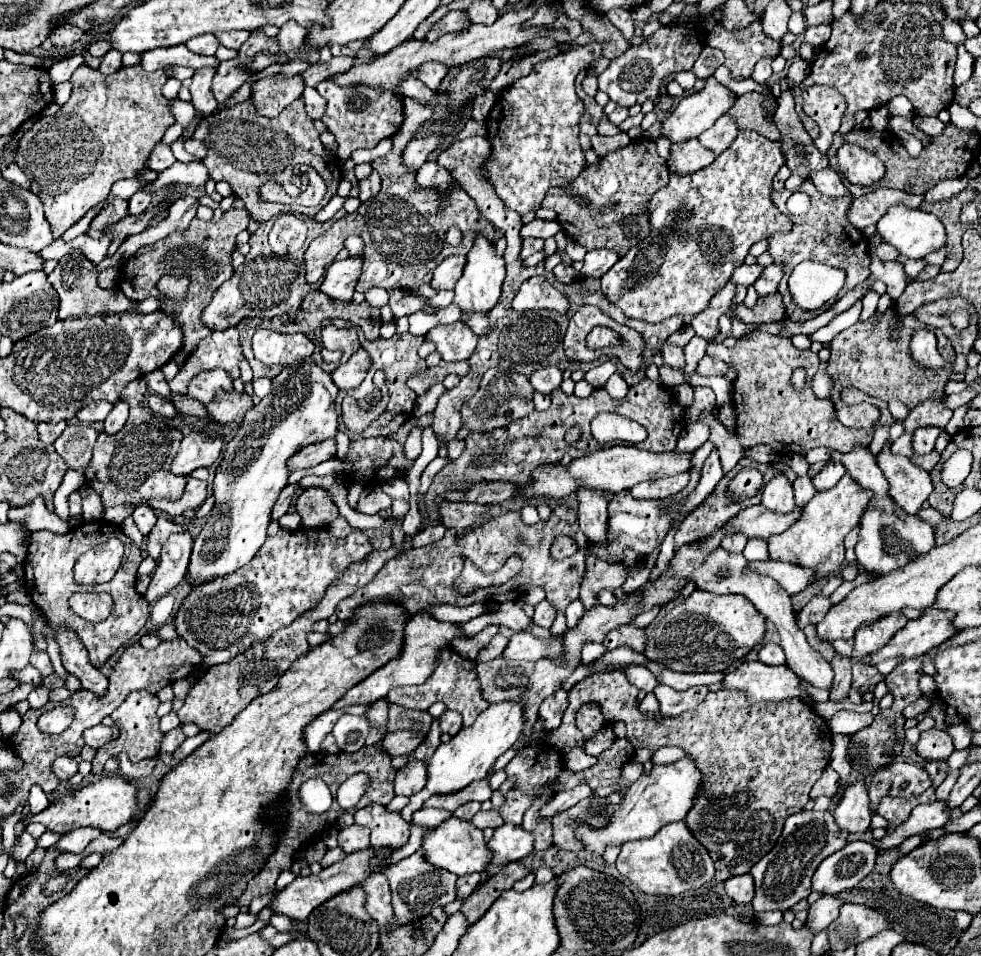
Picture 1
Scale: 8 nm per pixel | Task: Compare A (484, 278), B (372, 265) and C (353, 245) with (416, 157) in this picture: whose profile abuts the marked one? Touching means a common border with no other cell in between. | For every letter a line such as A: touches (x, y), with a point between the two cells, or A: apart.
A: apart
B: touches (401, 156)
C: apart

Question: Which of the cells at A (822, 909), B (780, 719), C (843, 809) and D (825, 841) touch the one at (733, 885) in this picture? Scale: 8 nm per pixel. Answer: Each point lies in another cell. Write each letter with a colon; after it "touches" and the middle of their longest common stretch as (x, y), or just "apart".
A: apart
B: touches (736, 875)
C: apart
D: touches (754, 886)

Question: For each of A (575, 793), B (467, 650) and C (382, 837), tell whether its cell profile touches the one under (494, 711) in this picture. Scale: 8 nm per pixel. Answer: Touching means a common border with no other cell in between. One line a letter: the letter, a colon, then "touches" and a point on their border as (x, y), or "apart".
A: apart
B: apart
C: touches (403, 818)

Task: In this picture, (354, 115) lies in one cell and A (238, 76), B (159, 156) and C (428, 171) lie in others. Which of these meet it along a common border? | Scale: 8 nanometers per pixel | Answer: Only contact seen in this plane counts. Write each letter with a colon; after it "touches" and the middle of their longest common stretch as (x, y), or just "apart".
A: apart
B: apart
C: apart

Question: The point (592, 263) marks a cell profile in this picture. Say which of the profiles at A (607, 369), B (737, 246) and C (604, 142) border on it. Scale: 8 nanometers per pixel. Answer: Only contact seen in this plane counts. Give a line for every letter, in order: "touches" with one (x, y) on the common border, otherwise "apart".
A: apart
B: touches (610, 267)
C: apart

